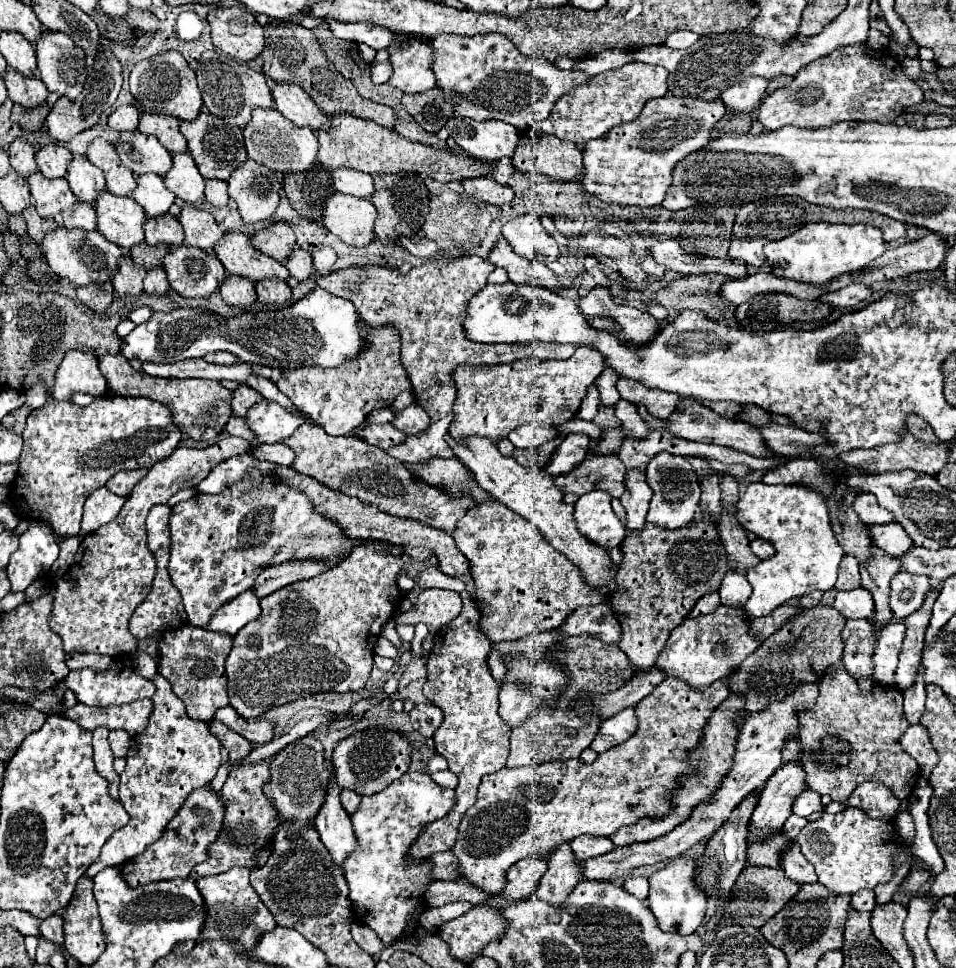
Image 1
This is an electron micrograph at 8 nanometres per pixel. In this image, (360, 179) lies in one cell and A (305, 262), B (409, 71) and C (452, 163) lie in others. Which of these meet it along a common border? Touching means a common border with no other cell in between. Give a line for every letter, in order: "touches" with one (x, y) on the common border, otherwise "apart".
A: apart
B: apart
C: touches (354, 169)

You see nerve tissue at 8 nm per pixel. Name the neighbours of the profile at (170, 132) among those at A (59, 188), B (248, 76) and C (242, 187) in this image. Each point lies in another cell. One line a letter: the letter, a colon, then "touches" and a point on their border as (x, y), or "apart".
A: apart
B: apart
C: apart

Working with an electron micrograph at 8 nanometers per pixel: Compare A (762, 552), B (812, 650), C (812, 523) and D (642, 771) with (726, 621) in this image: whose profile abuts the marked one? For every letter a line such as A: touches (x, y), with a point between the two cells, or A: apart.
A: apart
B: touches (742, 661)
C: touches (745, 614)
D: touches (690, 687)

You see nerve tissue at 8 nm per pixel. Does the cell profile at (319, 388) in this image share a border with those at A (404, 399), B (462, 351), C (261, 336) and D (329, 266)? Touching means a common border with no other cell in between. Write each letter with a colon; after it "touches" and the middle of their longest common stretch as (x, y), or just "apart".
A: touches (399, 393)
B: touches (400, 351)
C: touches (326, 367)
D: apart

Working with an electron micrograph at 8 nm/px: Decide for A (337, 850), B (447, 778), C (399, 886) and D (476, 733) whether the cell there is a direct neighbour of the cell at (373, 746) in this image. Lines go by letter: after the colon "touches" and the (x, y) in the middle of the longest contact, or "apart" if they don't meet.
A: touches (336, 781)
B: apart
C: touches (384, 787)
D: apart

